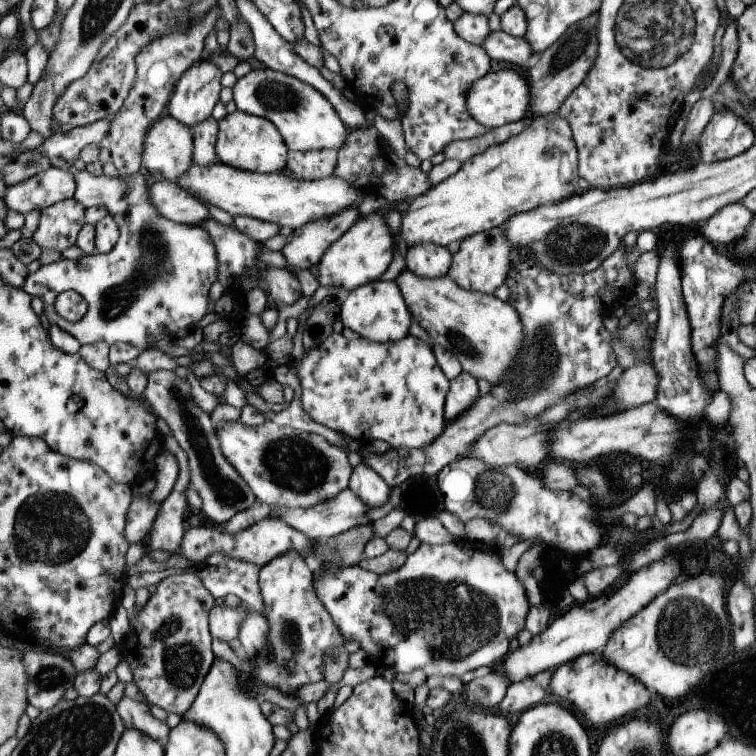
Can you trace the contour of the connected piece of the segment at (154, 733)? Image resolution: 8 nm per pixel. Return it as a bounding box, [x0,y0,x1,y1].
[117,696,171,744]

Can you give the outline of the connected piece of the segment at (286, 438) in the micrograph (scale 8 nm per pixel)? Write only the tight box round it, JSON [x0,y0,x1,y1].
[215,419,352,508]

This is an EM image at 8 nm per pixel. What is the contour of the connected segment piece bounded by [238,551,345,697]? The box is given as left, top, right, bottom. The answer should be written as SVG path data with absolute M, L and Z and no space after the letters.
M295 551L273 558L268 565L259 570L259 588L261 600L264 604L263 616L268 622L267 645L253 658L248 660L251 671L246 675L238 671L243 680L243 688L256 697L257 686L277 689L281 694L292 697L304 686L318 683L325 678L325 660L331 649L338 649L344 645L345 639L334 625L330 614L318 601L313 590L313 574L308 559L302 559Z

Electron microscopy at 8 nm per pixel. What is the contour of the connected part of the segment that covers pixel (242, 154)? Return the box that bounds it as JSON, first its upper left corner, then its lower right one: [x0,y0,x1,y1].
[215,110,290,174]

